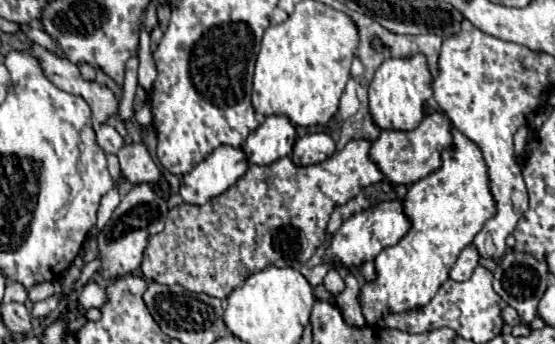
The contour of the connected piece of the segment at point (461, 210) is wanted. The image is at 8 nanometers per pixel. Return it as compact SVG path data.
M452 128L452 136L454 148L444 150L442 168L412 184L404 196L404 212L412 220L408 234L376 256L378 278L360 290L362 314L368 324L376 324L386 312L404 312L428 304L440 284L448 280L458 254L472 244L486 220L496 216L496 200L490 192L488 166L480 148L456 128Z

